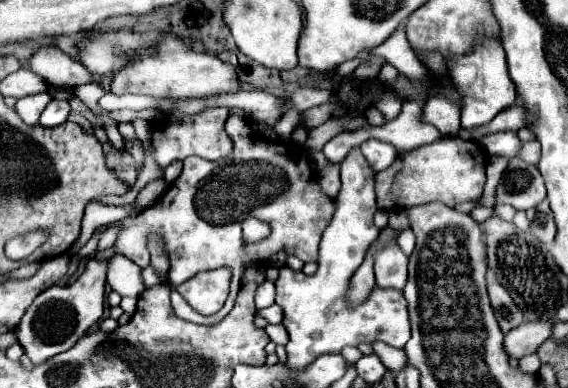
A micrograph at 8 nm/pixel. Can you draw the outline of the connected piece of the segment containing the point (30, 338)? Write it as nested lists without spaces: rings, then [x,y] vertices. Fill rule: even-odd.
[[[88,261],[86,271],[68,287],[54,285],[40,293],[24,313],[16,331],[24,353],[34,365],[42,365],[50,357],[68,351],[74,343],[100,321],[104,313],[104,285],[106,285],[106,261]]]

